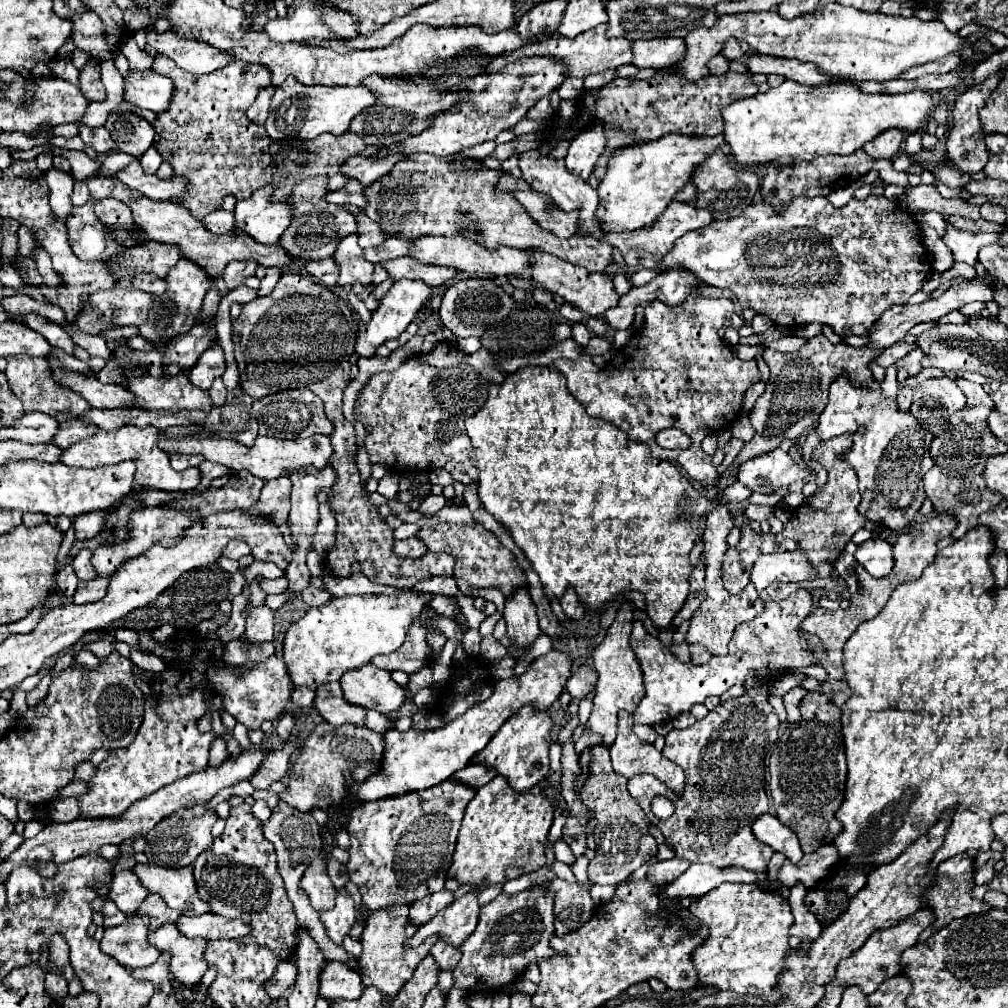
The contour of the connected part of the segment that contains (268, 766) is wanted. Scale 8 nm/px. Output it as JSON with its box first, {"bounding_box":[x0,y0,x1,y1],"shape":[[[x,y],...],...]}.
{"bounding_box":[250,736,296,790],"shape":[[[291,736],[282,750],[274,750],[266,756],[266,762],[262,762],[262,770],[250,780],[254,788],[266,790],[272,782],[282,780],[288,772],[289,758],[295,749],[296,741]]]}

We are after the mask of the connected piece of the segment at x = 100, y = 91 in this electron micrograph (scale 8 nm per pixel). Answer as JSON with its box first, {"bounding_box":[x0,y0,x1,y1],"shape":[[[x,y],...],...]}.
{"bounding_box":[78,62,106,102],"shape":[[[86,62],[80,68],[80,78],[78,78],[78,88],[82,90],[82,94],[86,96],[88,102],[94,100],[104,100],[106,98],[106,90],[100,82],[100,64],[96,62]]]}

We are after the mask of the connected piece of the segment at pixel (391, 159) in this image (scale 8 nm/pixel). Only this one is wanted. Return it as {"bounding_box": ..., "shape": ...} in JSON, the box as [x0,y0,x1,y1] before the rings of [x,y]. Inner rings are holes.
{"bounding_box":[340,152,404,186],"shape":[[[400,152],[388,154],[384,158],[380,158],[380,156],[360,156],[358,154],[358,156],[352,156],[348,162],[344,162],[340,172],[348,178],[362,182],[364,186],[370,186],[376,180],[384,178],[396,166],[396,162],[400,162],[402,158],[404,156]]]}

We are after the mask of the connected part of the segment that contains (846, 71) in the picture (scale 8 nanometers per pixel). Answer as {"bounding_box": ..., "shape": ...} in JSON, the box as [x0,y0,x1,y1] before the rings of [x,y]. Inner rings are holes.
{"bounding_box":[678,4,990,82],"shape":[[[830,4],[818,12],[802,14],[794,20],[784,20],[778,12],[762,12],[762,14],[726,14],[720,16],[718,24],[712,28],[696,28],[690,32],[686,40],[686,58],[678,68],[678,74],[698,80],[710,74],[708,60],[718,54],[726,42],[726,38],[736,38],[748,42],[748,46],[760,54],[812,62],[818,66],[822,74],[828,76],[844,76],[852,80],[874,80],[888,82],[900,78],[900,74],[912,66],[920,66],[926,62],[940,60],[948,54],[960,56],[960,66],[974,66],[982,60],[982,54],[990,58],[988,52],[976,50],[976,42],[958,36],[958,32],[950,32],[938,20],[922,22],[920,18],[902,18],[888,16],[882,12],[862,12],[854,8],[844,8],[838,4]]]}

